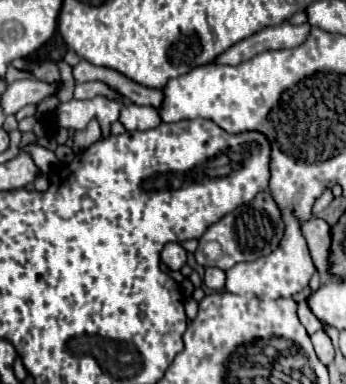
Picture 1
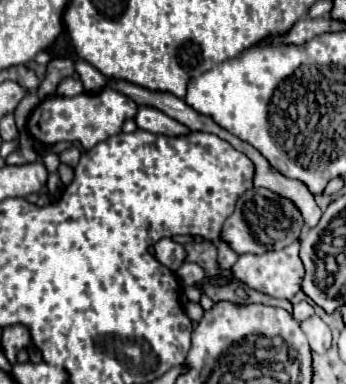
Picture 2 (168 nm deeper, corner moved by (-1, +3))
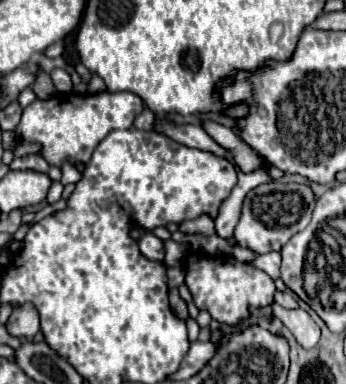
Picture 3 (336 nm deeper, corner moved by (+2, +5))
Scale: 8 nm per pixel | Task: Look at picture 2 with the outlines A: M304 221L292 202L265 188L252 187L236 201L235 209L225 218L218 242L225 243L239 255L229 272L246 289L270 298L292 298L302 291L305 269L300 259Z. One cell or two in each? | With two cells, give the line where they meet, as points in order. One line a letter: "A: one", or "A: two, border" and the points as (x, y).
A: two, border (299, 238), (294, 239), (279, 250), (271, 250), (261, 254), (246, 252), (239, 255)

